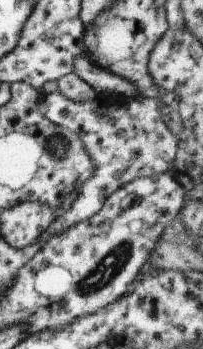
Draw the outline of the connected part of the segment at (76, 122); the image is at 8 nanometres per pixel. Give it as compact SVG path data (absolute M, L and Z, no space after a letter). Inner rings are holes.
M53 92L40 97L38 110L53 125L78 135L94 169L92 177L80 187L70 207L60 217L55 217L48 229L40 233L37 241L44 241L52 233L62 232L93 217L116 189L137 178L166 174L170 163L174 163L177 139L162 122L158 104L152 99L96 95L87 103L74 103L64 95Z

